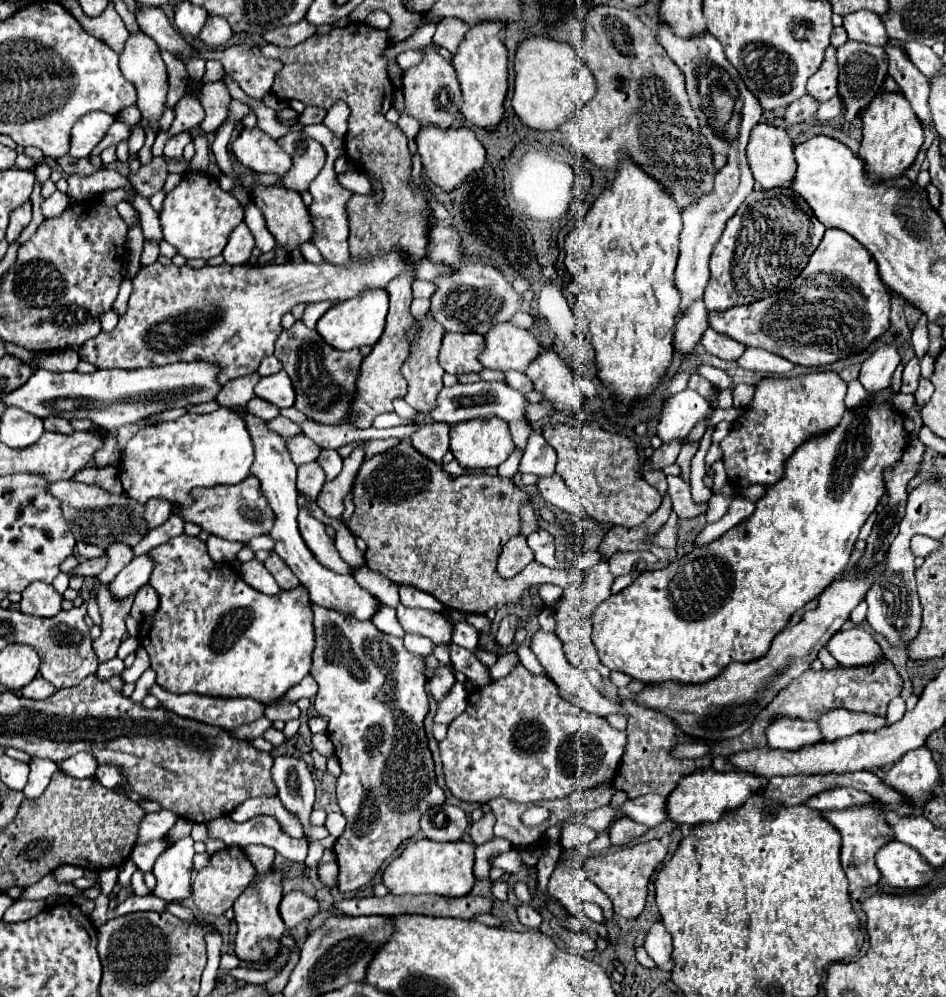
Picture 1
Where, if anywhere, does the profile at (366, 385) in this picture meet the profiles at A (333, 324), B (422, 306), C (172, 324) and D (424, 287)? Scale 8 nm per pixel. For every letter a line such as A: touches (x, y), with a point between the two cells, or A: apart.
A: touches (385, 316)
B: touches (411, 312)
C: touches (394, 277)
D: touches (411, 289)

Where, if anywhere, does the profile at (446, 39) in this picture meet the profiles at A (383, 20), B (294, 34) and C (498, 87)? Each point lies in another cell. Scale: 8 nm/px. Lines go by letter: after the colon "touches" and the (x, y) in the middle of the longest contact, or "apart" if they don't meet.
A: apart
B: apart
C: touches (462, 41)

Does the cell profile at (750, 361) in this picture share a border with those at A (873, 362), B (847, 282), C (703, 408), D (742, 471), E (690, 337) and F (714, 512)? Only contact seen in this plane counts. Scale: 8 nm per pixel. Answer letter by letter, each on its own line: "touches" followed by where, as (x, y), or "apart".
A: apart
B: touches (772, 353)
C: apart
D: touches (777, 376)
E: apart
F: apart

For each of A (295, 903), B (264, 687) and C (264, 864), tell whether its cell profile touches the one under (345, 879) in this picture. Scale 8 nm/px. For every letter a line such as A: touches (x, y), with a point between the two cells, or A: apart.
A: apart
B: touches (314, 639)
C: apart

